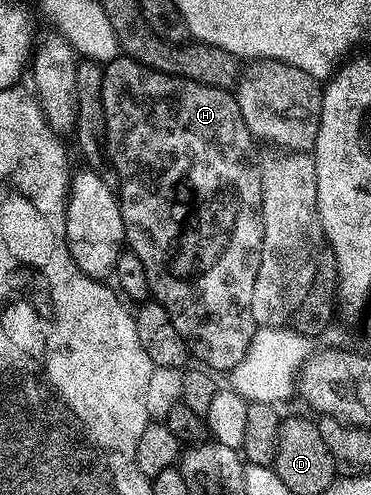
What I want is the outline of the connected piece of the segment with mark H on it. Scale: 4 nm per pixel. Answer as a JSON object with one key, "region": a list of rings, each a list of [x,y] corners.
{"region":[[[127,55],[107,62],[103,70],[106,157],[120,176],[118,200],[127,248],[142,259],[149,294],[166,307],[166,315],[188,344],[189,354],[209,370],[231,370],[250,347],[258,328],[254,311],[250,311],[264,234],[257,142],[242,119],[235,96],[227,89],[174,77],[140,65]]]}

